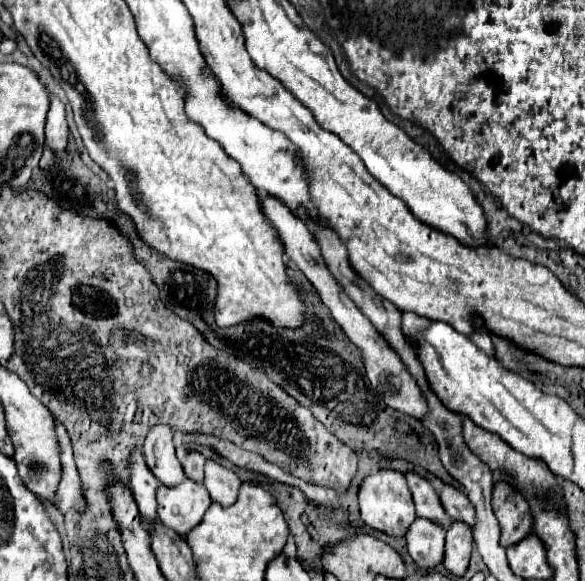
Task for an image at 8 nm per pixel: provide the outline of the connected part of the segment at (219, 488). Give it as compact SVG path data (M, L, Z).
M206 459L206 475L204 487L208 489L212 501L228 507L236 501L236 493L240 487L240 479L234 471L216 463L214 459Z

